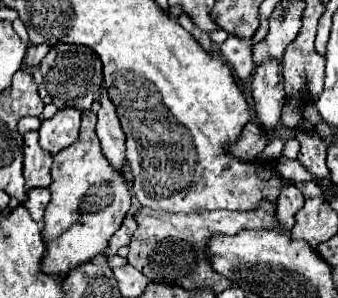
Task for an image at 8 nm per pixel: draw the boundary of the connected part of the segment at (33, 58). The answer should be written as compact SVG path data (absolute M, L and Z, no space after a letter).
M42 43L42 45L30 45L28 51L26 51L26 67L38 67L40 65L40 59L48 53L48 45Z

